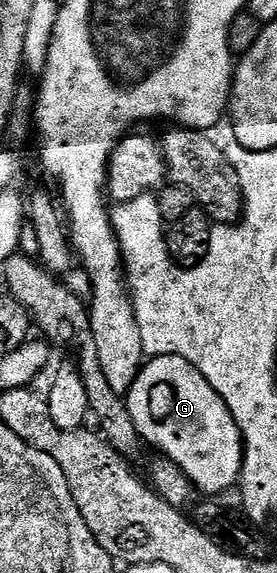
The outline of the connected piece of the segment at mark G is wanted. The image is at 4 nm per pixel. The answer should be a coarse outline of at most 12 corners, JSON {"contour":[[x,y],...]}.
{"contour":[[154,356],[126,397],[145,445],[193,489],[237,487],[244,437],[181,356]]}

